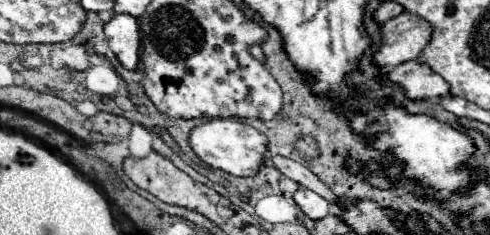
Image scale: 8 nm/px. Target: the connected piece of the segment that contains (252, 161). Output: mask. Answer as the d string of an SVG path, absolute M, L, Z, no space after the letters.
M213 118L213 120L197 124L189 134L189 144L195 150L195 154L201 158L201 162L209 164L211 168L229 172L233 176L257 174L267 154L267 138L255 128L233 118Z

